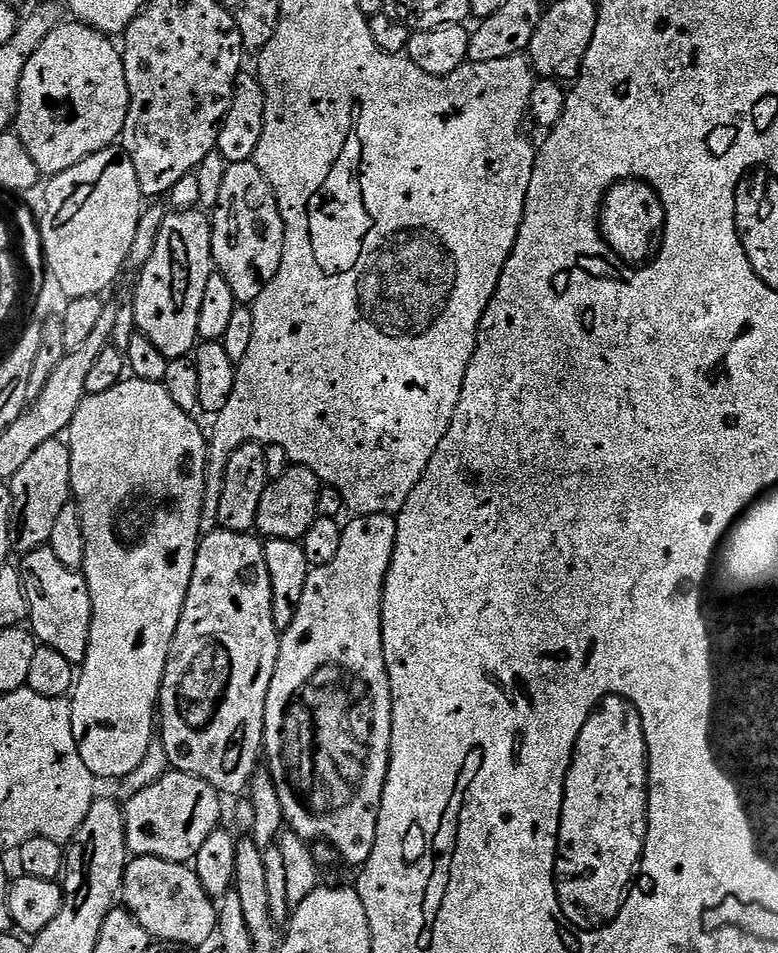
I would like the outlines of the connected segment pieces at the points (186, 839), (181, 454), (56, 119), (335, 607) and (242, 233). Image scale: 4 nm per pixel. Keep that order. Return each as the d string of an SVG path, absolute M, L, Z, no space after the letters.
M169 770L152 785L126 800L124 821L128 851L133 857L157 856L175 864L195 861L202 842L221 827L222 793L210 782L185 772Z
M125 378L120 381L118 386L114 386L110 390L106 390L102 394L94 394L93 396L85 396L82 403L78 406L78 410L74 414L72 424L68 427L66 433L66 443L70 450L70 478L72 479L72 495L74 503L80 510L82 518L82 530L86 534L86 558L84 559L83 574L84 580L88 583L90 590L90 602L92 603L92 621L90 622L90 646L86 650L86 658L82 667L78 672L78 679L74 685L74 691L71 693L70 699L72 702L72 725L74 726L74 738L78 742L78 754L82 754L82 762L86 762L86 770L90 770L93 776L101 781L107 782L110 779L120 780L124 776L133 773L141 765L143 758L146 757L147 751L154 741L154 733L157 731L158 724L158 705L160 702L160 687L164 681L164 671L166 670L166 662L168 655L172 649L172 639L176 633L176 627L180 621L180 615L184 609L186 602L186 594L190 590L190 578L194 574L194 562L196 561L196 548L200 545L202 533L200 530L200 519L202 518L202 506L204 505L204 491L206 490L206 478L208 477L208 445L206 432L199 428L192 421L193 417L187 412L183 412L178 405L174 403L174 398L170 398L170 394L165 390L163 383L155 384L154 382L146 382L135 378Z
M71 22L72 24L64 23L57 23L55 28L50 28L42 42L42 46L38 46L38 50L34 50L34 54L30 54L20 79L20 102L16 109L14 121L14 131L19 136L20 141L26 146L30 158L34 158L34 166L38 166L40 173L48 178L57 176L59 172L70 170L70 166L74 166L78 162L98 154L103 148L113 147L123 137L124 127L126 126L126 114L130 110L130 90L126 86L126 70L124 69L124 57L121 49L117 45L115 48L108 41L111 39L105 33L98 31L97 28L92 28L88 24L79 22Z
M383 512L369 516L353 515L349 524L343 525L342 546L338 546L338 555L334 562L318 566L309 571L306 578L306 590L302 590L302 602L298 602L298 614L294 622L283 629L280 638L280 657L270 682L270 694L266 694L266 714L264 715L264 748L266 756L284 767L288 780L276 780L277 790L284 810L287 827L307 842L324 841L332 845L339 855L355 866L363 866L374 850L374 838L378 834L378 810L382 806L382 790L388 777L390 762L390 738L392 737L392 687L388 677L388 667L384 657L382 642L382 602L384 601L384 583L390 570L390 562L396 549L396 516Z
M247 160L237 164L228 164L227 167L225 178L222 181L222 190L214 207L214 215L211 217L212 262L230 282L237 305L251 306L256 303L258 294L262 294L262 290L266 290L266 286L272 281L274 274L278 274L278 270L282 266L284 223L282 214L278 210L278 198L270 186L270 182L264 177L262 170L258 170L255 162Z

